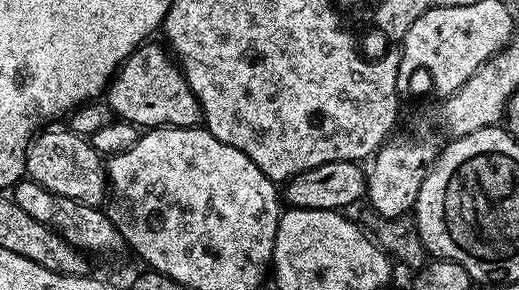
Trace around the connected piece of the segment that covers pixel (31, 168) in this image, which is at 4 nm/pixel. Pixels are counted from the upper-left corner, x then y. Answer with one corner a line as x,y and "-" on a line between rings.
53,130
38,131
30,142
25,155
25,176
51,190
51,194
63,194
63,198
75,198
75,202
83,202
83,206
101,208
107,200
107,164
101,153
93,149
84,136
68,130
49,131

